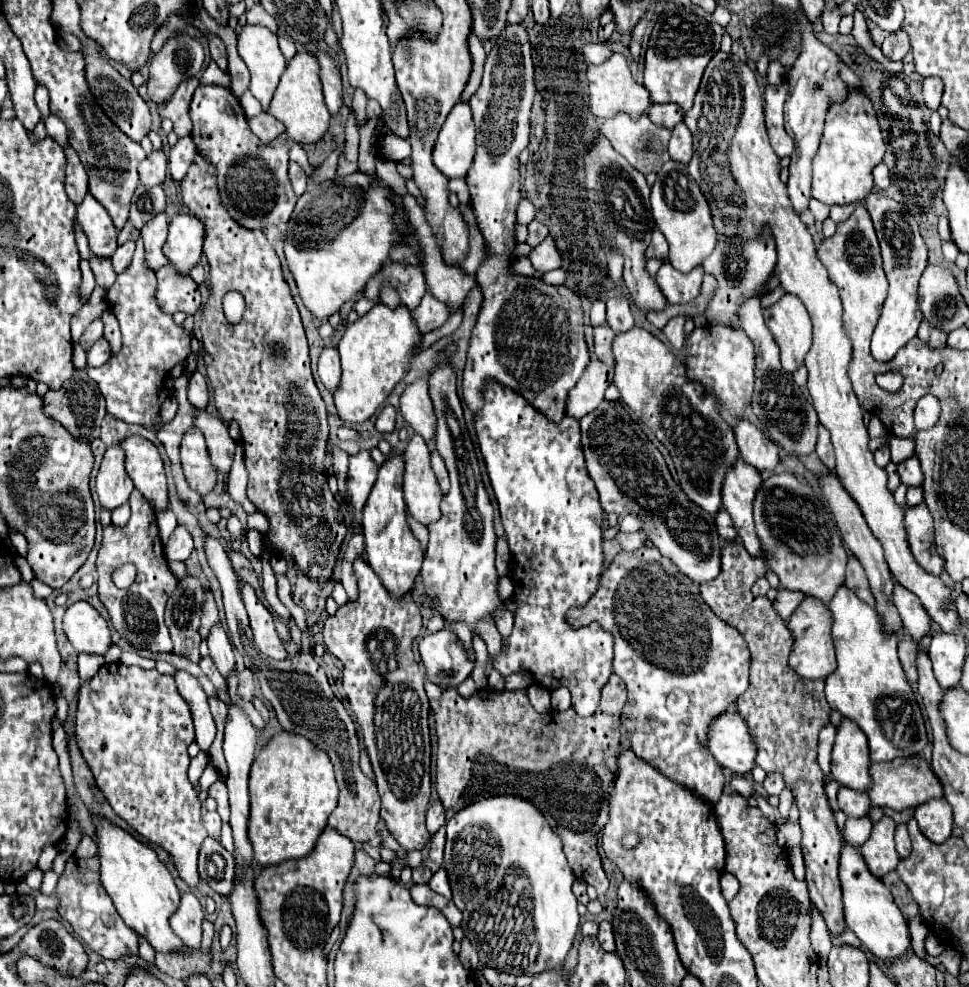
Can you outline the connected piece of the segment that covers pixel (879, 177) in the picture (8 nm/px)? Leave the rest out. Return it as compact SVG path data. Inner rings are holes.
M884 162L874 168L874 184L876 184L878 190L886 190L888 184L890 184L890 170Z

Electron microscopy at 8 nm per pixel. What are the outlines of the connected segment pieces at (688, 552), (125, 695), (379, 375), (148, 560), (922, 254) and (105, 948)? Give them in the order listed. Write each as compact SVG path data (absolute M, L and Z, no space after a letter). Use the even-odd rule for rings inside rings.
M604 400L580 420L580 426L586 468L596 484L604 512L640 518L640 530L682 574L696 584L714 580L720 572L720 536L714 526L714 514L700 510L700 506L684 496L680 482L670 474L660 450L644 434L632 410L622 400Z
M108 664L80 686L78 712L76 712L76 736L82 756L92 768L96 786L108 798L114 812L124 818L142 838L162 846L174 860L182 880L190 886L198 884L198 850L208 836L202 826L200 800L192 788L186 772L190 764L188 746L194 742L194 726L188 704L176 690L174 678L164 676L158 670L142 670L124 664Z
M382 302L374 304L368 314L348 324L340 342L340 362L342 362L342 384L334 394L334 404L342 420L360 424L368 420L388 398L394 386L404 378L414 356L422 350L422 334L416 330L416 320L410 308L404 304L390 308Z
M134 490L128 504L132 508L132 516L128 524L126 526L110 524L104 528L102 546L96 560L98 596L108 610L112 626L128 644L132 644L134 648L146 648L152 652L172 652L172 640L164 624L164 608L166 608L166 600L172 596L172 590L176 590L178 580L168 570L164 546L158 536L156 514L150 502L138 490ZM124 564L136 566L136 580L128 590L120 590L112 582L114 570Z
M870 194L866 198L866 208L870 210L880 250L882 250L882 260L884 260L884 272L888 278L888 296L882 306L882 314L878 318L878 324L872 334L872 356L878 362L888 362L894 358L894 354L906 346L912 336L916 336L918 326L922 322L922 312L916 302L916 288L920 282L920 276L926 268L928 260L928 250L926 244L918 232L916 220L904 212L902 204L894 202L892 198L886 198L882 194Z
M70 856L66 862L66 870L58 880L56 894L58 894L58 914L70 922L74 932L86 942L88 948L98 952L102 958L112 960L124 954L138 954L138 934L134 930L128 930L128 926L124 926L120 914L116 914L112 900L102 888L98 876L98 858L80 860L76 856Z

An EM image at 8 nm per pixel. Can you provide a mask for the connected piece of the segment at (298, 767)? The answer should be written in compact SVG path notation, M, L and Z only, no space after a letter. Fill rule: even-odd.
M292 732L274 734L254 758L250 770L250 824L248 836L254 858L262 866L304 858L312 852L326 820L336 808L338 786L332 762L308 738Z

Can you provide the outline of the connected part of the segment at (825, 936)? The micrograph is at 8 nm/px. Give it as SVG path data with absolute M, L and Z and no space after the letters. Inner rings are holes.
M812 905L811 945L820 958L827 958L832 949L830 933L820 912Z

